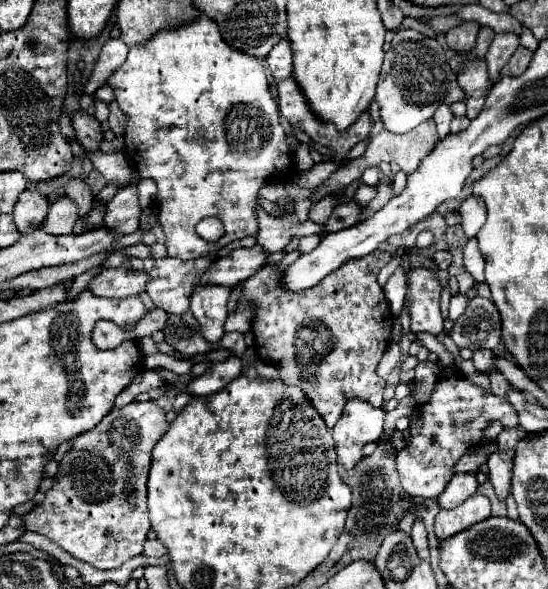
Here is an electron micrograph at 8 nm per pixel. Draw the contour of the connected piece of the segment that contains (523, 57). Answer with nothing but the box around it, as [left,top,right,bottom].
[500,47,532,77]

